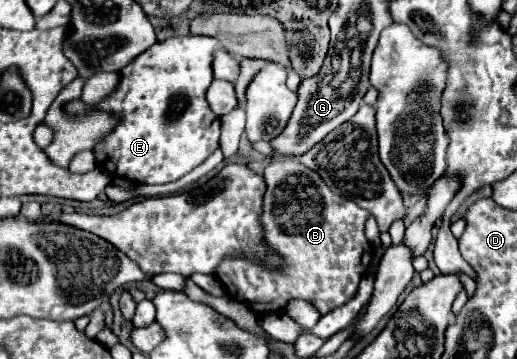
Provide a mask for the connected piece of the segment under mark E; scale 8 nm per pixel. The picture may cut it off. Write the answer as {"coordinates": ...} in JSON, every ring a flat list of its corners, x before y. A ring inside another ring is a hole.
{"coordinates":[[192,33,184,37,158,41,150,49,146,49,146,53,140,53,140,57,126,65,126,69,122,69,118,89,110,93,110,97,106,97,102,103,88,105,82,99,78,99,64,105,64,111,68,115,104,111,116,117,116,127,94,149,98,167,106,169,112,177,126,177,132,183,158,185,184,177,218,149,220,119,210,111,206,103,206,89,212,83,212,53,216,47,216,39]]}

